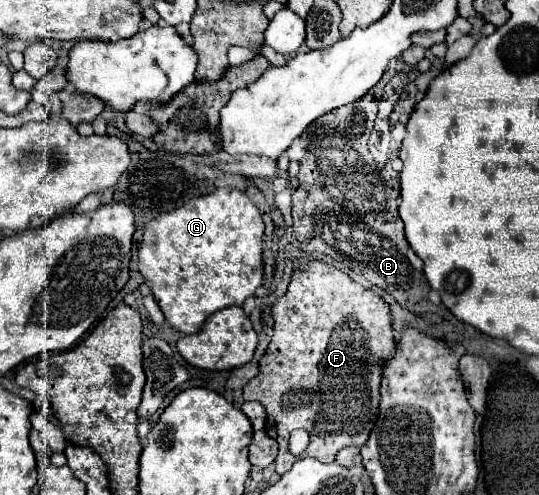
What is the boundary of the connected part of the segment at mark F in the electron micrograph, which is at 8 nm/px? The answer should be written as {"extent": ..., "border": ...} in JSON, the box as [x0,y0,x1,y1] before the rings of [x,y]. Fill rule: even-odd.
{"extent":[243,262,395,474],"border":[[[309,262],[293,272],[287,294],[273,304],[273,320],[273,338],[259,362],[259,374],[245,384],[243,398],[261,402],[267,412],[265,432],[279,444],[275,472],[285,474],[293,462],[305,456],[333,462],[341,448],[361,448],[379,412],[381,362],[389,360],[395,350],[389,306],[375,292],[355,284],[341,270],[323,262]],[[297,428],[307,430],[311,436],[311,444],[301,456],[289,452],[289,434]]]}

